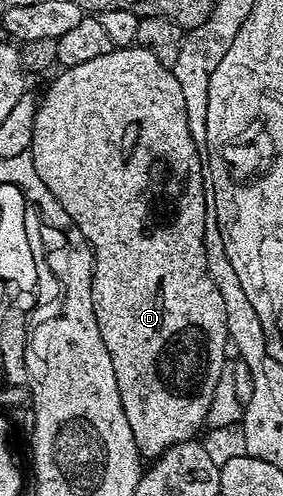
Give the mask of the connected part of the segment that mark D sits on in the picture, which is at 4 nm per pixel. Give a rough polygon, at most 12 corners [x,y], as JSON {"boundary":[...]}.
{"boundary":[[68,66],[29,151],[154,460],[229,350],[174,69]]}

